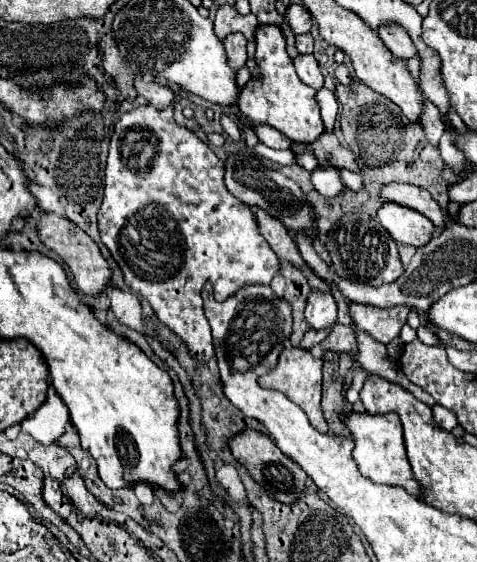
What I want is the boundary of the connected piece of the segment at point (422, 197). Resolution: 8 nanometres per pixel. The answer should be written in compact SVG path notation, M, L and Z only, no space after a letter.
M393 182L391 186L385 186L381 190L381 196L391 200L391 202L405 204L409 208L415 208L415 210L423 212L435 226L447 226L451 222L457 222L457 214L451 216L451 214L443 212L439 208L439 204L433 200L433 196L427 190L423 190L423 188L417 188L417 186L411 186L411 184Z

